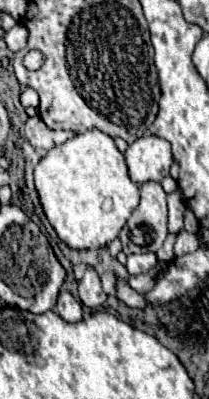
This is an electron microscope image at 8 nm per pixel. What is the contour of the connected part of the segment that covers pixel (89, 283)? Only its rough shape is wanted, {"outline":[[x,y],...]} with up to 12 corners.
{"outline":[[94,267],[78,281],[80,301],[90,309],[104,305],[106,293]]}

